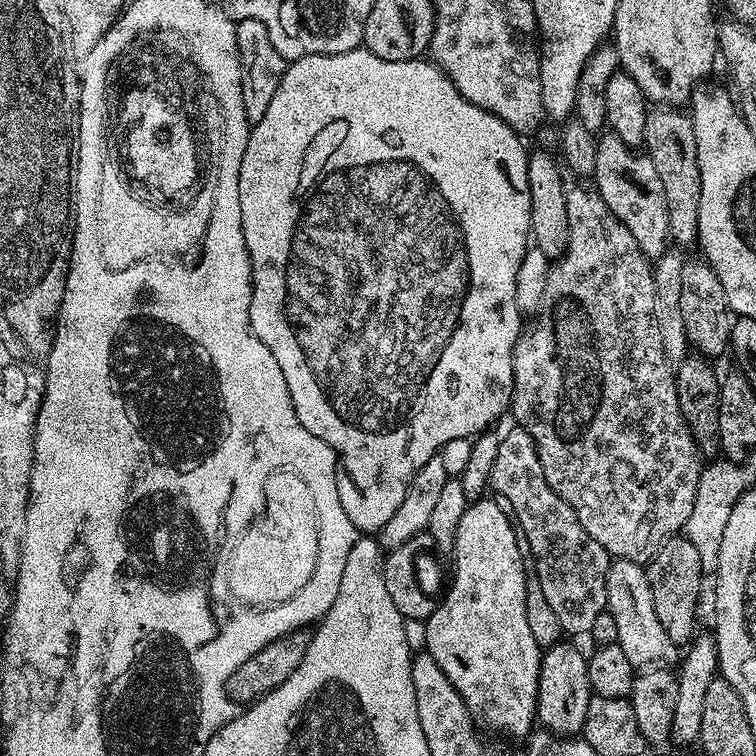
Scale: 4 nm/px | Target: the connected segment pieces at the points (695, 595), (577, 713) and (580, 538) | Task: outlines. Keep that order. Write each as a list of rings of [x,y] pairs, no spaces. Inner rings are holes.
[[[684,534],[672,536],[652,555],[652,559],[646,565],[646,571],[650,582],[650,594],[654,594],[654,614],[658,614],[662,630],[670,634],[676,645],[687,645],[697,631],[696,603],[700,600],[700,583],[706,579],[702,558],[698,558],[694,542],[690,542]]]
[[[561,642],[543,649],[540,657],[536,719],[541,729],[565,738],[583,733],[586,710],[593,698],[588,677],[588,656],[580,653],[572,644]]]
[[[512,426],[508,433],[504,432],[501,435],[490,488],[496,496],[508,499],[510,506],[514,506],[515,523],[530,541],[530,554],[534,558],[540,589],[542,594],[546,594],[546,602],[550,602],[550,610],[554,610],[554,615],[558,617],[561,633],[591,633],[598,614],[602,614],[608,607],[606,574],[610,557],[607,550],[598,546],[598,542],[594,542],[590,534],[586,534],[582,522],[578,522],[578,514],[574,514],[571,506],[553,490],[550,482],[546,482],[546,474],[542,474],[542,462],[534,446],[534,438],[530,438],[525,428]]]

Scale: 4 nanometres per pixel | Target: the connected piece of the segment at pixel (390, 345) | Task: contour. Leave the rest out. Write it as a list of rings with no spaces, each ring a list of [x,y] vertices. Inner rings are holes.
[[[361,46],[343,52],[342,54],[330,54],[329,56],[303,56],[291,61],[285,67],[282,82],[278,82],[278,90],[274,90],[274,98],[270,98],[270,106],[266,106],[266,114],[257,124],[251,125],[246,142],[246,154],[242,154],[242,170],[238,174],[238,202],[242,206],[242,234],[246,238],[246,250],[250,254],[252,263],[252,297],[250,298],[250,326],[258,338],[274,354],[274,362],[278,362],[278,370],[282,370],[282,378],[286,378],[286,386],[290,390],[292,405],[296,411],[298,422],[310,430],[310,434],[318,434],[328,445],[336,451],[338,464],[342,471],[336,477],[338,486],[338,498],[342,498],[342,510],[346,510],[346,518],[354,522],[357,533],[376,534],[379,533],[394,510],[398,510],[402,498],[406,498],[406,490],[410,490],[410,482],[414,482],[414,474],[430,462],[452,439],[475,438],[481,433],[489,431],[495,420],[500,415],[509,411],[512,403],[512,352],[516,348],[522,331],[520,319],[522,313],[515,304],[515,279],[518,278],[518,268],[522,265],[524,252],[530,247],[530,233],[532,223],[530,222],[530,182],[528,181],[528,157],[524,152],[524,144],[521,137],[506,122],[502,122],[494,114],[474,106],[450,82],[450,78],[441,68],[427,59],[403,60],[402,62],[386,62],[374,54],[370,54],[367,48]]]

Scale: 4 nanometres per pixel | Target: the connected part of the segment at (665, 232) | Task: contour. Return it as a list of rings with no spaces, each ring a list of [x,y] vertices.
[[[604,135],[596,142],[594,170],[591,174],[594,187],[600,193],[602,202],[610,206],[614,218],[621,220],[630,234],[634,234],[638,250],[642,250],[646,257],[659,258],[670,247],[670,214],[666,206],[666,190],[662,190],[662,178],[658,178],[654,162],[643,151],[626,146],[622,138]]]

